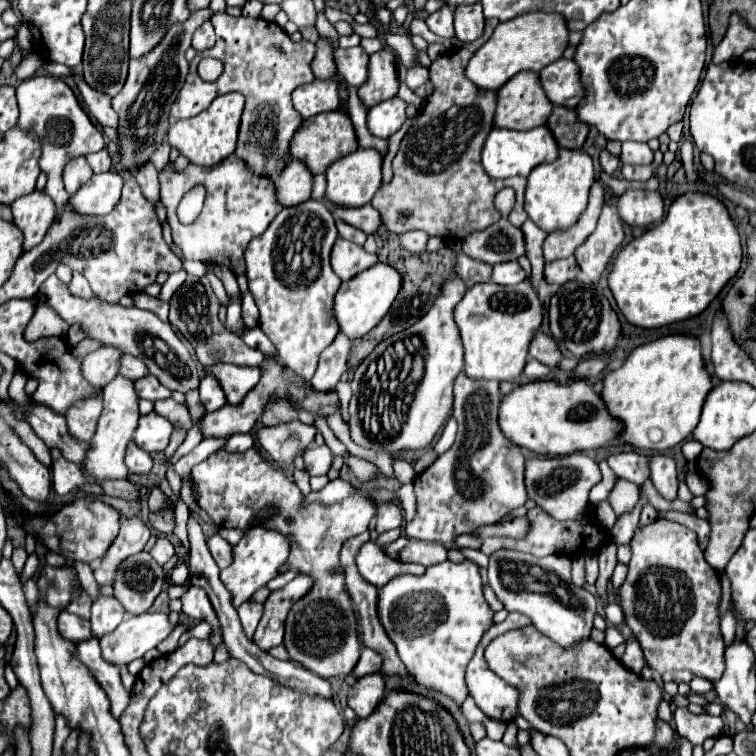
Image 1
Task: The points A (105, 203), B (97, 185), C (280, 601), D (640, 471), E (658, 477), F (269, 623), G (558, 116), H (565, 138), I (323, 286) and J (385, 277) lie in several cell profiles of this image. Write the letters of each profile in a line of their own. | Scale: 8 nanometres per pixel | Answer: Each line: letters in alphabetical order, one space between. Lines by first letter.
A B
C F
D
E
G H
I
J

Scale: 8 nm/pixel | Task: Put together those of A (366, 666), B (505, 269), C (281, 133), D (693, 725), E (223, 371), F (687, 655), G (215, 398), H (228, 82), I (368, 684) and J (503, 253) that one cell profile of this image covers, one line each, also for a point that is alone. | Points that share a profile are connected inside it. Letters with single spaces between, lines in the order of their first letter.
A
B
C H
D
E
F
G
I
J

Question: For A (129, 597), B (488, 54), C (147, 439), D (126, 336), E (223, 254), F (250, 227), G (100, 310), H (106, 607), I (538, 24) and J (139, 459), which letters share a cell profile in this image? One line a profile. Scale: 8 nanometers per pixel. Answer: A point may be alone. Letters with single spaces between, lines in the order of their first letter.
A
B I
C
D G
E F
H
J

